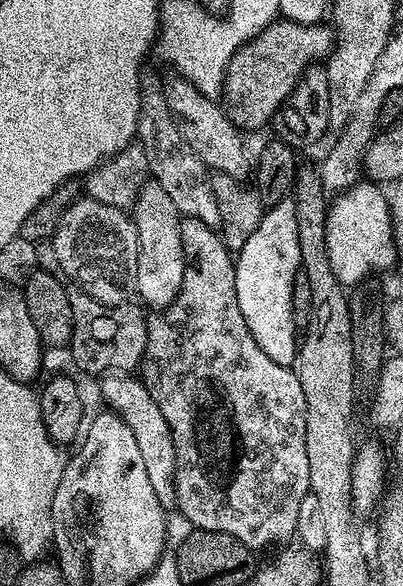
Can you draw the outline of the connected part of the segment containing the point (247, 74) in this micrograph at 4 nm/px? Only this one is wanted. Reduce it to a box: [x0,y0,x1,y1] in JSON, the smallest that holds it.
[222,19,336,131]

